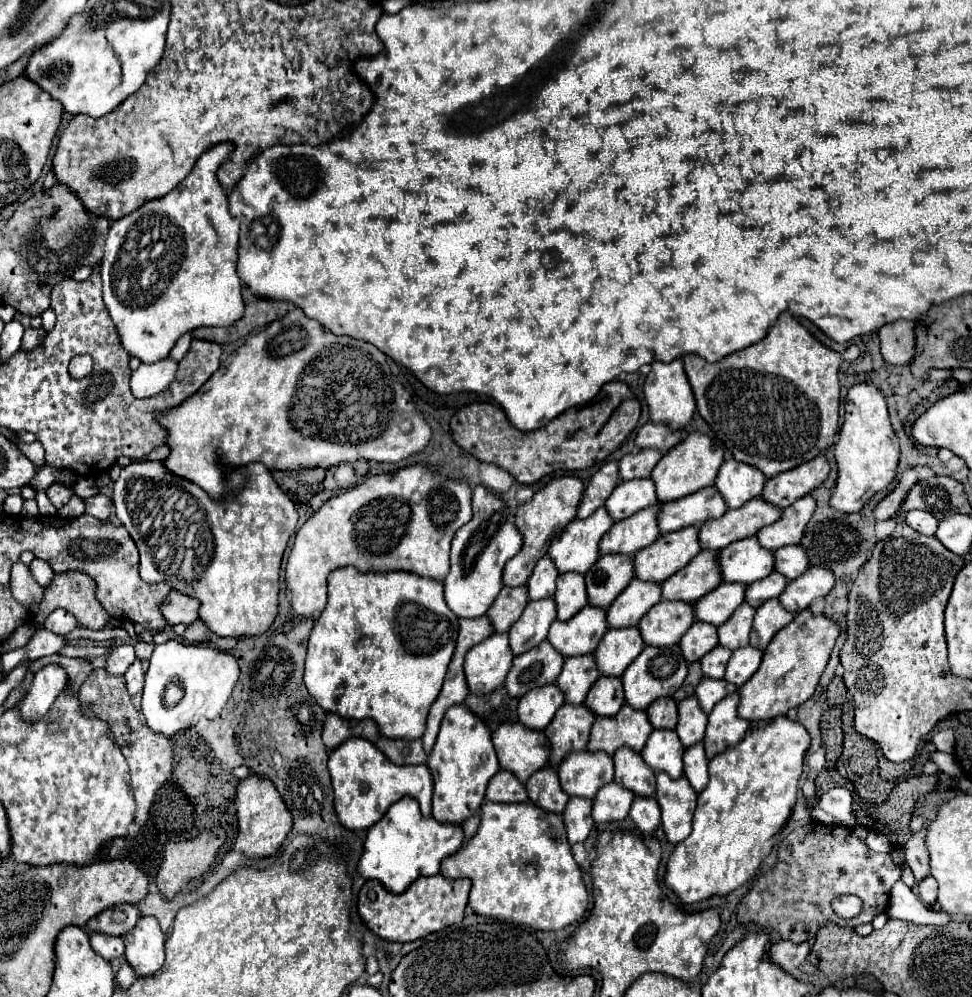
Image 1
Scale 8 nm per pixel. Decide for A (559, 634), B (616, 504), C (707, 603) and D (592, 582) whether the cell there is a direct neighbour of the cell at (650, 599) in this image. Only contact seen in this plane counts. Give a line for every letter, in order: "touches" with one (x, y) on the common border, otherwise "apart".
A: touches (606, 619)
B: apart
C: apart
D: touches (621, 592)

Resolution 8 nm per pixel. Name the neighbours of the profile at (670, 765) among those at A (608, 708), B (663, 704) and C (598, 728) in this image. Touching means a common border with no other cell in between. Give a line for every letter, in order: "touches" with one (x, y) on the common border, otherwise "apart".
A: apart
B: touches (664, 728)
C: touches (646, 740)

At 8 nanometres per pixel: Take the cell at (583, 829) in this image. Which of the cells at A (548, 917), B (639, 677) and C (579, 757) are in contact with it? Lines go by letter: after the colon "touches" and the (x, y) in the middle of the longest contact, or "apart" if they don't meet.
A: touches (565, 830)
B: apart
C: touches (581, 796)

